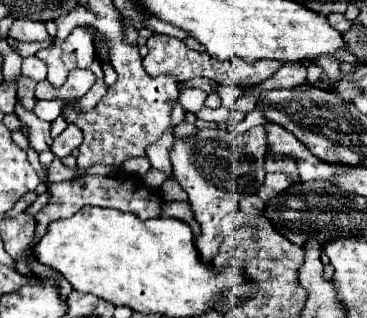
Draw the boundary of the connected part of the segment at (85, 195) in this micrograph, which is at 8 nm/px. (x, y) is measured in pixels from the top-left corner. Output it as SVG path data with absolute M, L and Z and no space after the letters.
M116 174L116 176L80 176L74 180L66 180L66 182L58 182L58 184L50 184L48 186L48 204L34 216L36 218L36 232L32 238L32 244L26 250L26 256L32 258L34 256L34 246L36 242L46 234L46 228L50 222L60 220L60 218L70 218L72 214L76 214L82 206L102 206L102 208L116 208L122 212L132 212L136 214L140 220L148 220L148 218L158 218L162 212L162 204L164 198L160 194L160 190L148 188L142 178L132 176L132 174Z

